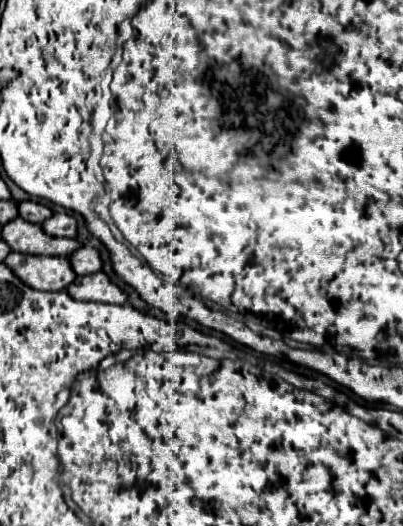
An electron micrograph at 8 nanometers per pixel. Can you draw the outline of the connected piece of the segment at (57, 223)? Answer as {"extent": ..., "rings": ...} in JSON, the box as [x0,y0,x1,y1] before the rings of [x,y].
{"extent":[41,214,77,238],"rings":[[[53,214],[49,220],[45,220],[41,224],[41,228],[49,236],[57,236],[57,238],[75,238],[77,236],[77,222],[69,214]]]}

